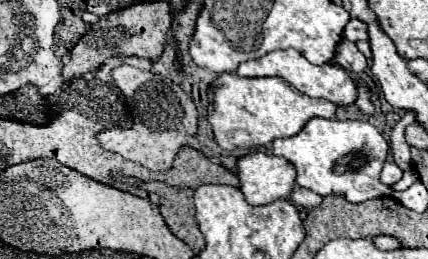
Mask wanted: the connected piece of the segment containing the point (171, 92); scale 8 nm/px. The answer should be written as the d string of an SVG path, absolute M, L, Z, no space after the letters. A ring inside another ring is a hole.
M121 64L113 72L115 84L127 96L127 104L133 112L133 128L113 128L101 132L97 138L105 150L121 154L125 160L143 164L149 170L161 172L173 166L173 160L187 144L187 136L197 132L197 108L181 86L173 84L169 78L139 70L129 64Z

